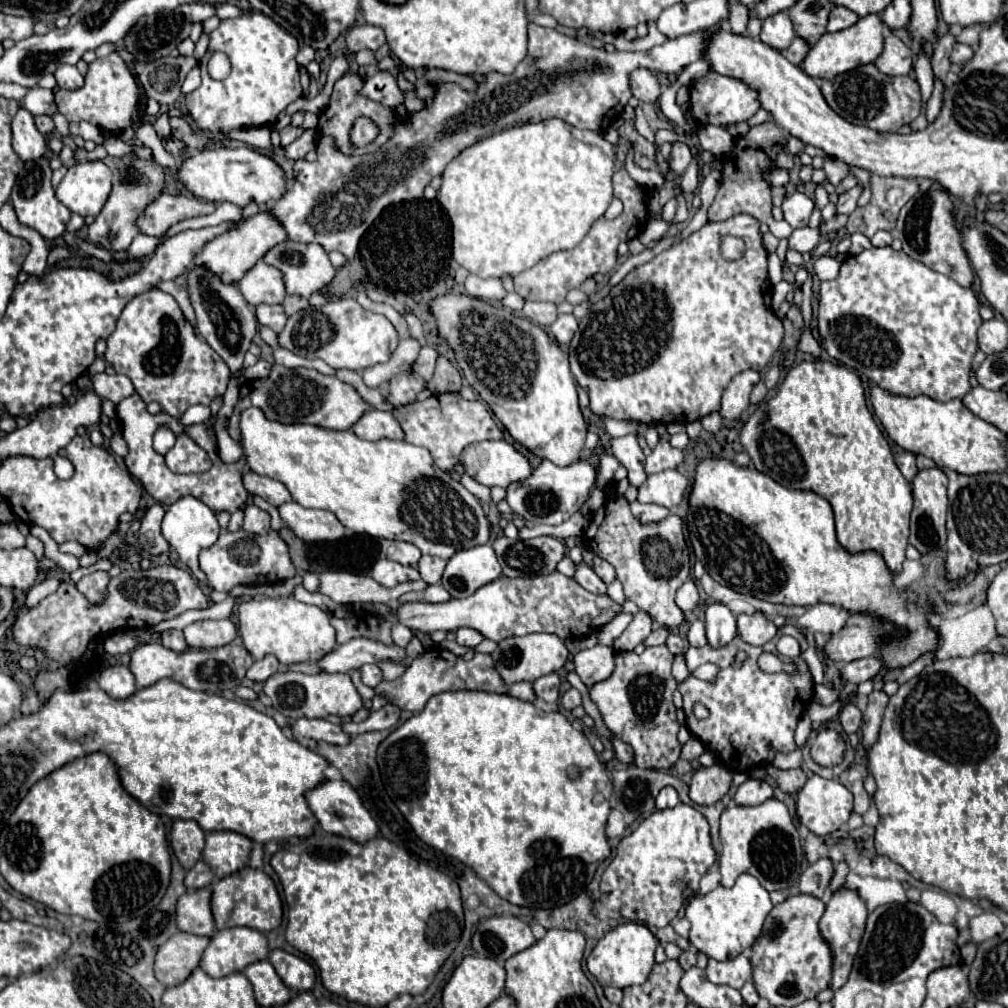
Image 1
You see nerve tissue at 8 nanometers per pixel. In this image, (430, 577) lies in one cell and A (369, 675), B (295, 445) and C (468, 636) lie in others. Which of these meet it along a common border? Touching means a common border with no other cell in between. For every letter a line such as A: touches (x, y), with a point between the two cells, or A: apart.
A: apart
B: touches (435, 556)
C: apart

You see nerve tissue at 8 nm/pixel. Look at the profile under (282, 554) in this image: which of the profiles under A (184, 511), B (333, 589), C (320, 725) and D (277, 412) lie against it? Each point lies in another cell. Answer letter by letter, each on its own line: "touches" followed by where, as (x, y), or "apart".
A: touches (198, 558)
B: apart
C: apart
D: apart

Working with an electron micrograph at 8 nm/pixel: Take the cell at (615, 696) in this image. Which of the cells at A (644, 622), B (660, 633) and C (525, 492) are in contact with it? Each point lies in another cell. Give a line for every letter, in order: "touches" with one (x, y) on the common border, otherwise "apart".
A: touches (624, 650)
B: touches (655, 645)
C: apart

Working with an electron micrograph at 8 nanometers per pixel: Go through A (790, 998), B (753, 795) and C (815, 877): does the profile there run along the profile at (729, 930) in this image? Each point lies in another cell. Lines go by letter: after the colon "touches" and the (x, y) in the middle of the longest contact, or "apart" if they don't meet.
A: touches (761, 928)
B: apart
C: apart

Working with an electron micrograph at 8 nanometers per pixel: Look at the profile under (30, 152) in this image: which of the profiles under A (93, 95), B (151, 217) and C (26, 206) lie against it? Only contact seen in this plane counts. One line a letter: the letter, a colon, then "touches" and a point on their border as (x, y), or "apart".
A: apart
B: apart
C: touches (34, 160)

